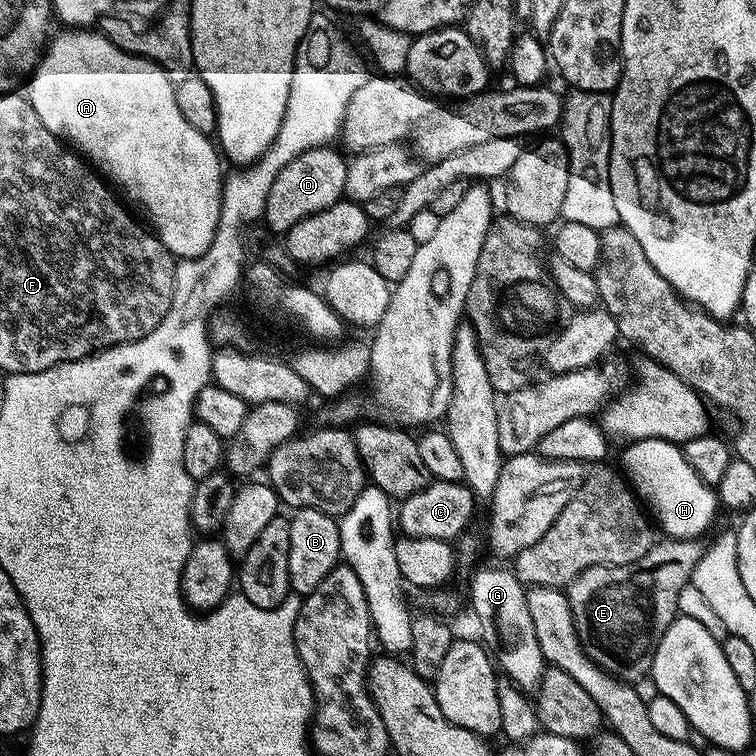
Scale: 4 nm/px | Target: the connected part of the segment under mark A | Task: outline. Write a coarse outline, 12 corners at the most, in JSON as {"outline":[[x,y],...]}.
{"outline":[[64,30],[34,114],[146,215],[210,250],[226,171],[159,64]]}

